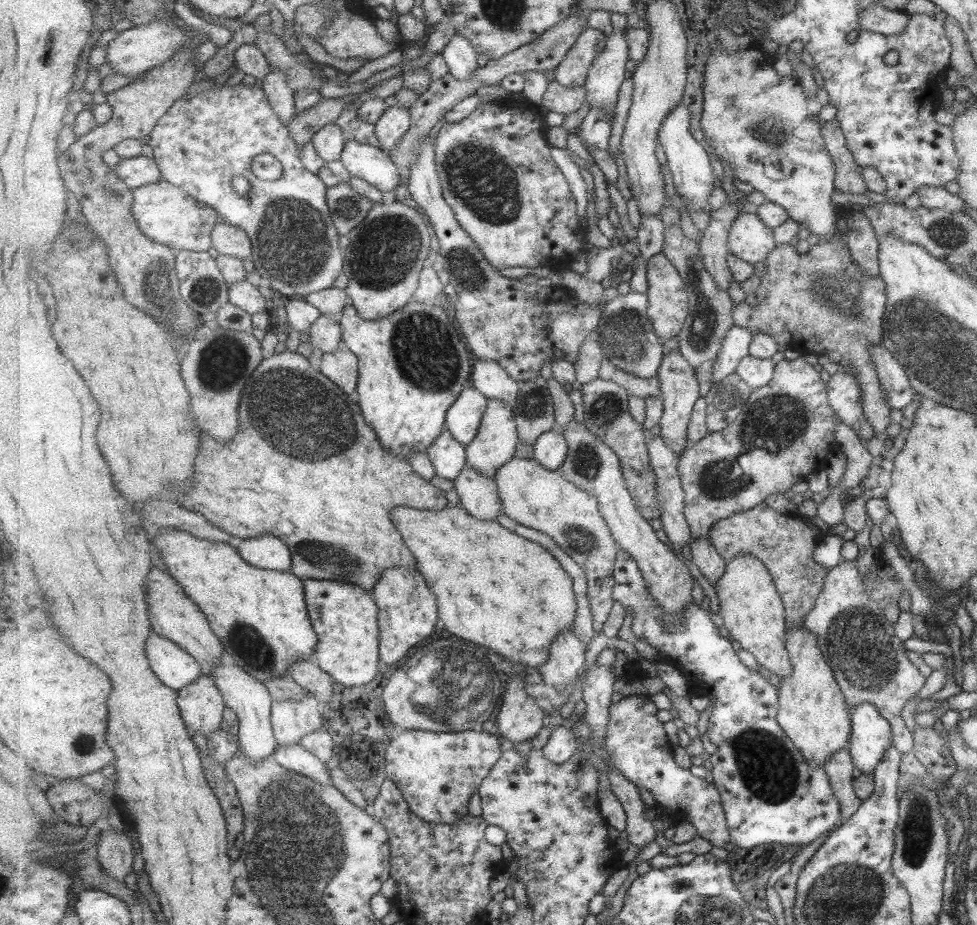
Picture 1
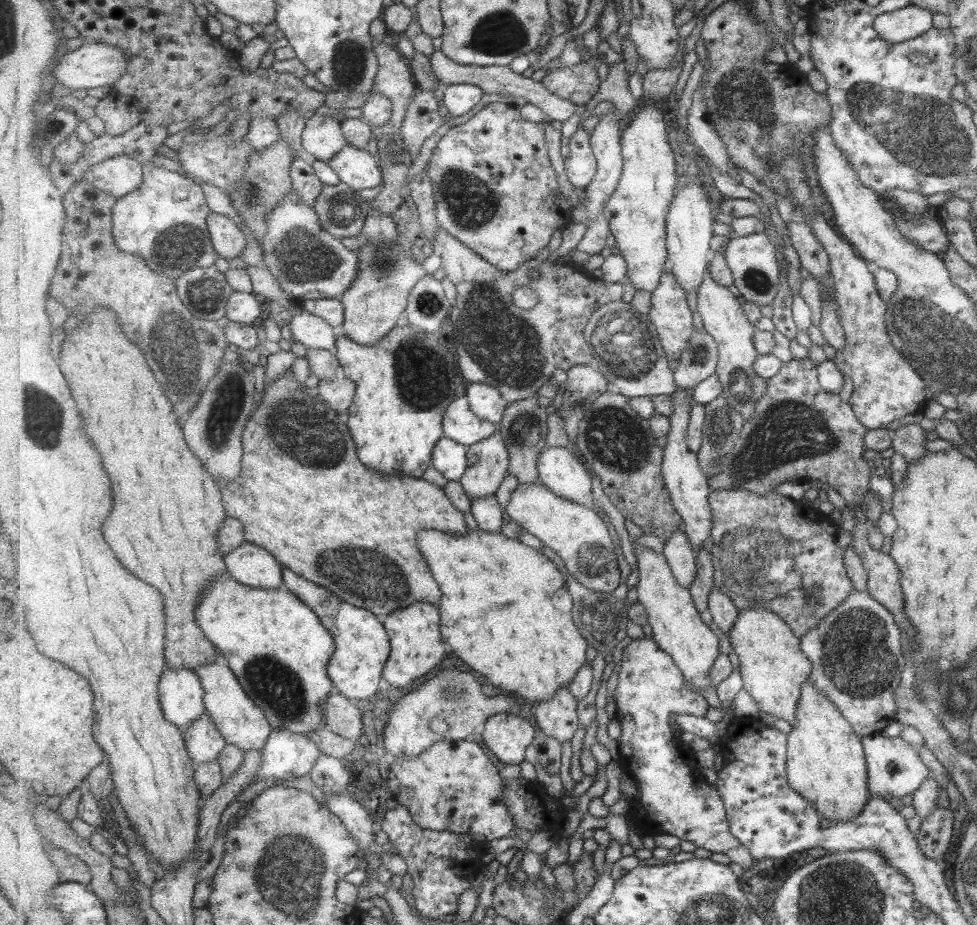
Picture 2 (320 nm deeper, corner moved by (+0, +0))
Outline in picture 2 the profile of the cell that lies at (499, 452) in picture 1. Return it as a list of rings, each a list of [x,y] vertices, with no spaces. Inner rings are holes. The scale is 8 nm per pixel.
[[[498,430],[491,438],[486,438],[468,447],[469,468],[460,480],[465,492],[473,498],[487,498],[497,492],[501,482],[505,480],[510,468],[510,451],[507,450],[506,439]]]

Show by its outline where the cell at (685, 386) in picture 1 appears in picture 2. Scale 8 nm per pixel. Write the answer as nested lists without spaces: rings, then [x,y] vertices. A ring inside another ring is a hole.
[[[678,387],[677,392],[672,395],[676,405],[675,412],[670,417],[672,427],[667,437],[662,471],[675,508],[679,511],[679,514],[682,514],[683,529],[697,552],[697,550],[702,550],[704,546],[710,545],[712,530],[714,529],[714,514],[710,503],[710,494],[713,490],[709,476],[700,465],[698,453],[689,450],[687,444],[687,429],[690,428],[691,407],[695,403],[694,394],[695,390],[690,391]],[[689,394],[691,394],[691,397],[687,397]]]

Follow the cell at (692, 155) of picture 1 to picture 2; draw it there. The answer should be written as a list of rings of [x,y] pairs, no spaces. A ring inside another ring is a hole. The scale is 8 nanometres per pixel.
[[[687,181],[687,185],[677,190],[668,216],[668,269],[676,276],[686,292],[698,292],[702,287],[706,274],[710,270],[713,258],[711,238],[713,233],[713,213],[705,195],[705,189],[695,181]]]

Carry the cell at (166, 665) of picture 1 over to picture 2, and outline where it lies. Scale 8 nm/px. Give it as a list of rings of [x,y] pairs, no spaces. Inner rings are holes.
[[[167,667],[160,682],[160,698],[167,721],[182,732],[206,714],[206,690],[193,670]]]

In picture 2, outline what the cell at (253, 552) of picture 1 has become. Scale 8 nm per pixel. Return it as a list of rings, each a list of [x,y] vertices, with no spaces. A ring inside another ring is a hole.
[[[246,540],[225,557],[227,573],[239,583],[263,590],[285,587],[283,565],[266,548]]]

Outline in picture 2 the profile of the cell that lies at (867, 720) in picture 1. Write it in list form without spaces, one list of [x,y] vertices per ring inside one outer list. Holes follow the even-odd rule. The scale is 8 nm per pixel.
[[[880,734],[862,736],[863,750],[866,751],[867,774],[869,787],[873,796],[892,796],[903,798],[906,794],[913,794],[928,777],[927,768],[919,759],[914,747],[898,737],[882,737]]]

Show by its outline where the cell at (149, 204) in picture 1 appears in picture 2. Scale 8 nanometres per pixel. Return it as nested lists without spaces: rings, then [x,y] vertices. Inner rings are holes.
[[[152,160],[142,166],[142,185],[114,204],[114,236],[119,250],[138,255],[151,270],[175,280],[188,270],[213,266],[220,255],[211,239],[208,226],[211,210],[201,186],[186,175],[157,166]]]

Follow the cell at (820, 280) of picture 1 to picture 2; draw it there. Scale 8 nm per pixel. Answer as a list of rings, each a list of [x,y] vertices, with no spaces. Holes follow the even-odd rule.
[[[907,424],[891,432],[890,447],[900,454],[907,465],[919,460],[925,453],[925,433],[918,424]]]

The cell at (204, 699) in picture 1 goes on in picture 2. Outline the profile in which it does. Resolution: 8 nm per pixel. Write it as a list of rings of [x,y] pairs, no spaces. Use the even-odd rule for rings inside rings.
[[[208,713],[204,714],[199,721],[193,723],[193,726],[189,727],[184,735],[190,756],[194,759],[196,766],[217,760],[228,743]]]

